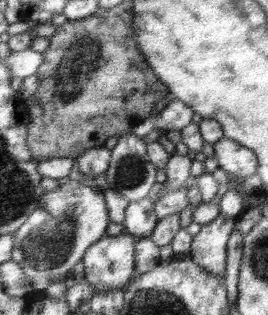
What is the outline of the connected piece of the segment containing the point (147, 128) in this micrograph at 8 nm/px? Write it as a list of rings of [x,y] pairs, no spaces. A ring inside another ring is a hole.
[[[173,99],[153,118],[147,118],[133,126],[130,133],[143,138],[152,130],[159,130],[159,128],[167,132],[170,130],[181,130],[185,128],[185,125],[189,125],[192,122],[193,114],[194,110],[189,107],[188,103]]]

